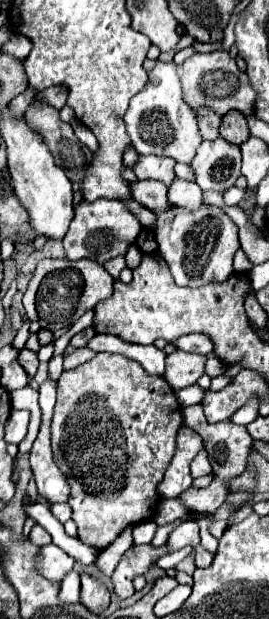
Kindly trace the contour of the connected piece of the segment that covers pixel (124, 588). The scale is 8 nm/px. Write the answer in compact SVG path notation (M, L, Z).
M134 545L134 547L130 547L122 555L122 559L120 559L120 563L118 563L118 567L112 575L112 585L114 585L116 595L122 597L122 599L130 597L134 593L132 579L136 575L144 575L158 561L158 557L162 557L166 553L168 553L166 545L162 545L162 547Z

